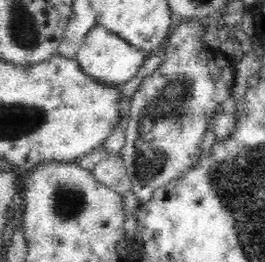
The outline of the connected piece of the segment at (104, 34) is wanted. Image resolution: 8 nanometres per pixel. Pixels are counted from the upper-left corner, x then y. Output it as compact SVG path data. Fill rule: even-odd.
M95 25L83 37L75 57L87 75L101 83L118 87L129 82L137 74L147 56L145 51L129 44L119 35L101 25Z

